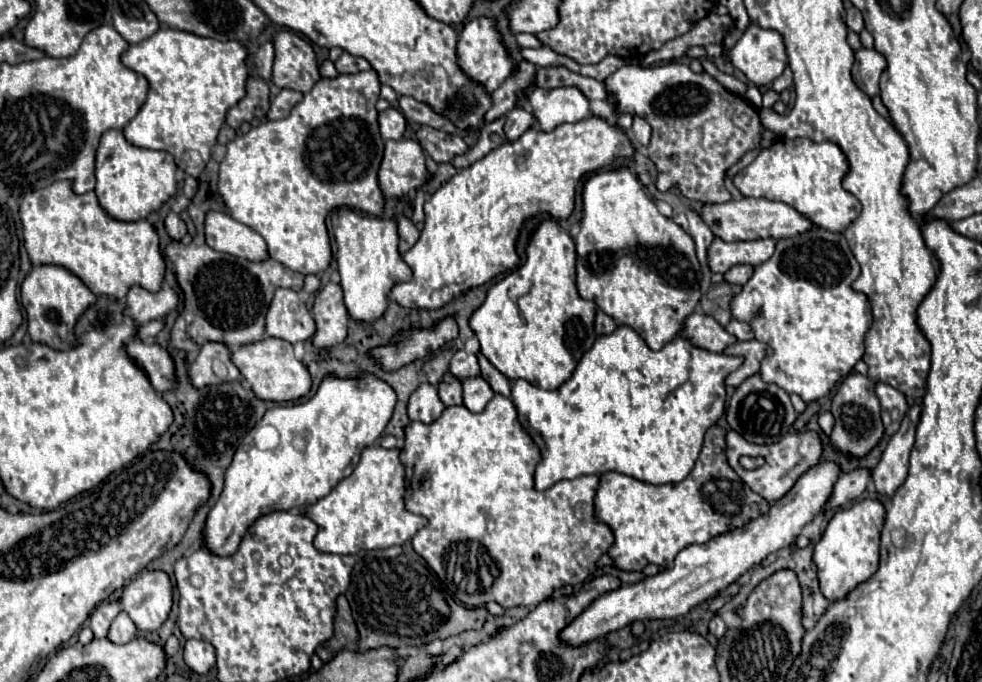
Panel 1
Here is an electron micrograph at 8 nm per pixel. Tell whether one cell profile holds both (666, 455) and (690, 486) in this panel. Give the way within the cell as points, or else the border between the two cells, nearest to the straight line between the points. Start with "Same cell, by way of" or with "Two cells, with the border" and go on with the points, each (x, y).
Two cells, with the border (633, 477), (653, 485), (666, 485), (682, 481), (693, 470), (695, 461), (701, 452), (704, 439)

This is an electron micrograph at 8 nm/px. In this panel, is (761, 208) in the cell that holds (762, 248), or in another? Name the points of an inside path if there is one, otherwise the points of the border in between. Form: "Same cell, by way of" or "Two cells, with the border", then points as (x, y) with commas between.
Two cells, with the border (716, 236), (719, 237), (719, 239), (723, 239), (723, 241), (728, 242), (754, 241), (757, 239), (768, 238), (773, 238), (777, 240)

